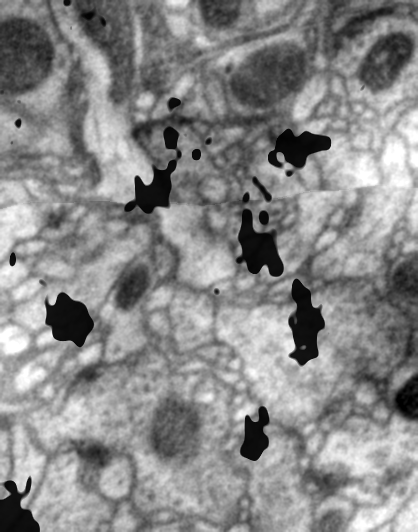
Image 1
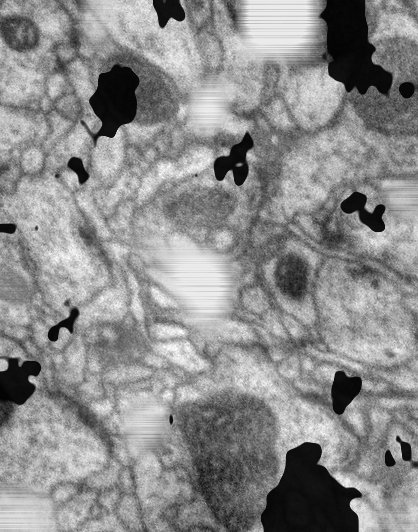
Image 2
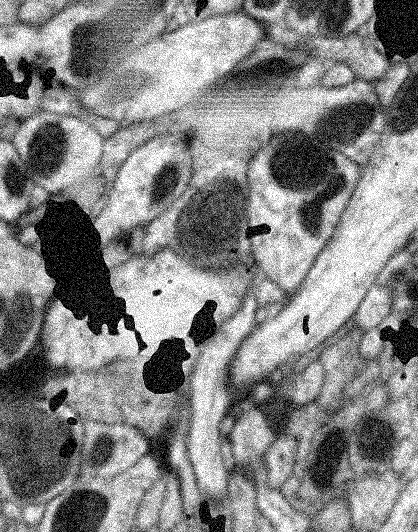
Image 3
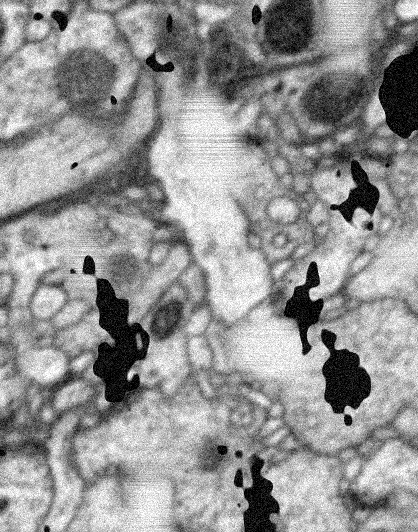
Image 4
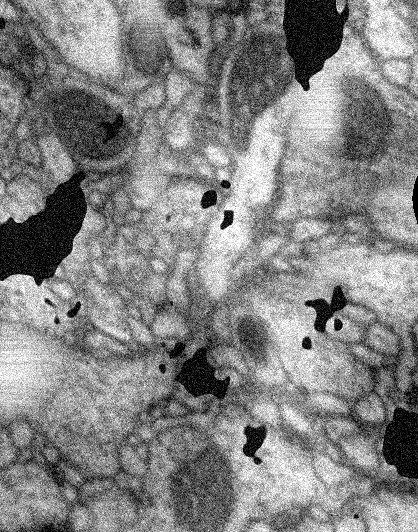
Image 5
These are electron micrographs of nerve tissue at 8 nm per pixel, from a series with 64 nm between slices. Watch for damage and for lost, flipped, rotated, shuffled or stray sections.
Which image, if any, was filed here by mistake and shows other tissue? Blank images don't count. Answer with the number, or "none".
3

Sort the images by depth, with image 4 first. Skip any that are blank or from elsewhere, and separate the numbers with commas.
4, 1, 5, 2

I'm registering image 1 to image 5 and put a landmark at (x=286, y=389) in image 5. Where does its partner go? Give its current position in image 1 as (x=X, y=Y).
(x=98, y=326)

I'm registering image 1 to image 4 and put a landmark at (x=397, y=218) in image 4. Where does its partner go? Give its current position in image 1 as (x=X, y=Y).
(x=362, y=196)

